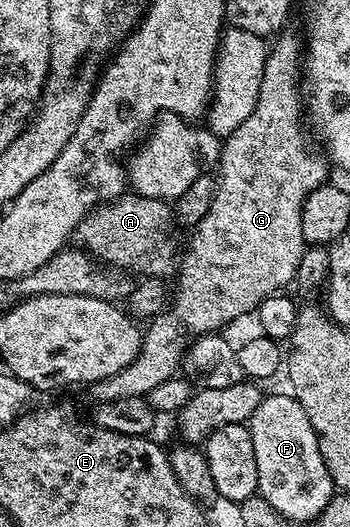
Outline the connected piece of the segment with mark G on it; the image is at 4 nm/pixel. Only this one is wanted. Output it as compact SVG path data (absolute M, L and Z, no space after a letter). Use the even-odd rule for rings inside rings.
M285 31L276 38L277 41L272 42L269 49L269 58L265 61L263 67L263 83L259 87L259 103L255 103L255 111L251 111L251 116L246 122L241 123L235 131L231 131L229 136L221 142L221 157L215 166L215 180L217 190L211 199L211 207L207 211L207 215L203 215L203 219L192 230L193 238L189 241L189 246L184 246L183 252L179 257L179 264L175 274L175 282L177 281L177 290L172 290L171 300L166 308L162 309L156 317L148 322L149 325L144 326L143 336L141 339L141 349L135 355L135 359L131 364L119 371L110 378L99 379L88 386L90 402L93 403L111 403L113 399L131 399L132 397L148 398L151 391L155 391L155 387L159 387L159 383L163 383L167 379L178 376L179 370L182 368L185 360L185 352L189 346L199 337L205 336L206 333L216 333L224 330L224 325L229 325L232 321L240 319L244 313L252 314L257 306L263 303L263 299L280 294L284 285L292 286L297 276L297 268L299 267L299 259L303 259L306 246L303 244L303 227L301 226L301 212L303 211L303 203L307 199L307 195L311 195L311 191L315 191L320 185L326 184L330 180L329 169L330 162L327 160L324 152L315 148L314 142L311 140L310 134L307 132L306 126L303 124L303 89L299 82L303 77L303 41L296 37L295 34Z

